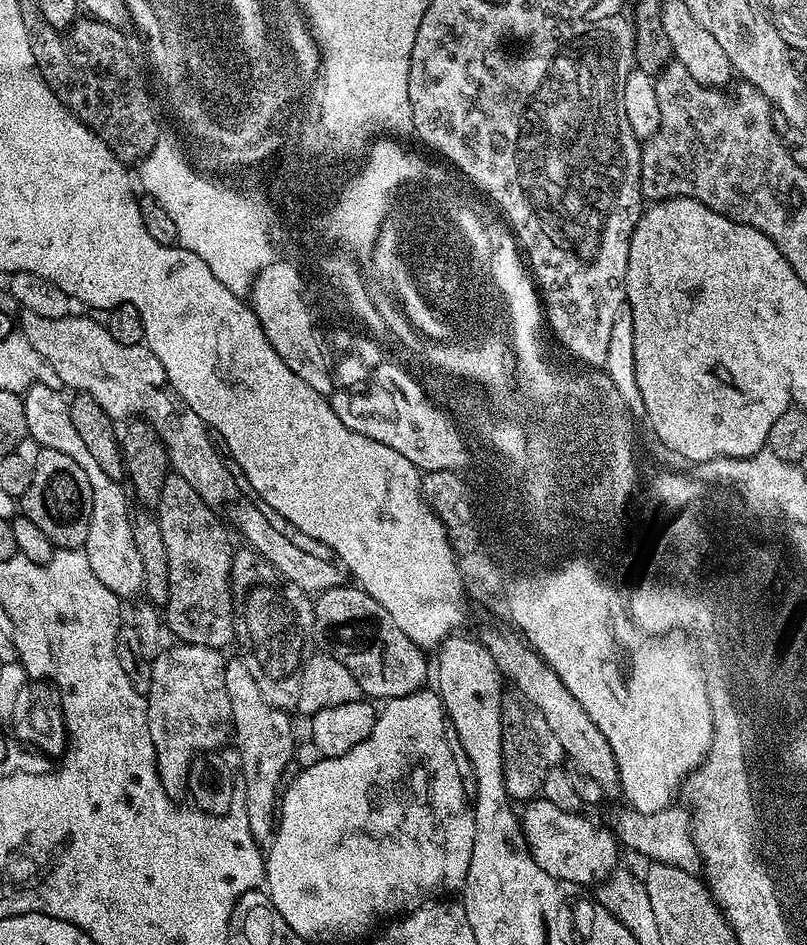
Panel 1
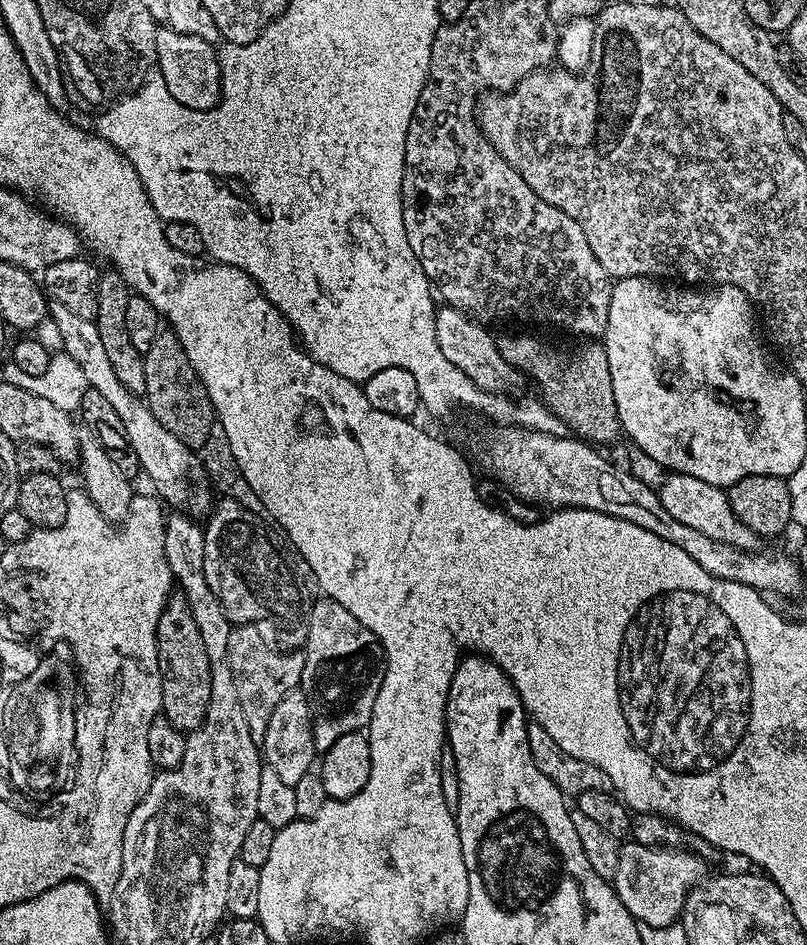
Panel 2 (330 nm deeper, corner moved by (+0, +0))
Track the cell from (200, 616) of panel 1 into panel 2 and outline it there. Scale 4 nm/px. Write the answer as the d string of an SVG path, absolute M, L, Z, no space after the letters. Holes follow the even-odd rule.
M172 594L165 602L158 618L156 649L162 674L162 709L175 728L185 734L204 725L204 715L210 702L210 658L204 640L201 621L190 614L188 599L183 594Z

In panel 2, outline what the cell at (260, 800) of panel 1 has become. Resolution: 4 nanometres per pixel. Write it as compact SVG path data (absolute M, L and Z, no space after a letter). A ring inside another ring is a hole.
M237 624L231 629L233 632L227 633L226 639L224 640L224 645L228 651L228 665L232 671L232 681L234 682L234 690L238 690L238 702L242 706L242 714L246 717L246 726L250 730L250 734L256 741L263 741L264 735L266 734L266 726L270 726L270 714L274 714L274 706L278 706L278 702L282 702L282 698L288 692L297 691L301 687L300 676L304 672L304 652L300 650L281 650L275 643L268 644L268 640L263 636L261 625L258 624Z

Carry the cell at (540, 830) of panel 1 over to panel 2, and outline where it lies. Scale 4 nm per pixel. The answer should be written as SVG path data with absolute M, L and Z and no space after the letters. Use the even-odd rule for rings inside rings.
M624 842L620 844L620 861L616 877L610 882L622 906L640 924L670 926L681 919L684 903L692 889L705 879L705 861L695 852L673 850L663 846Z

